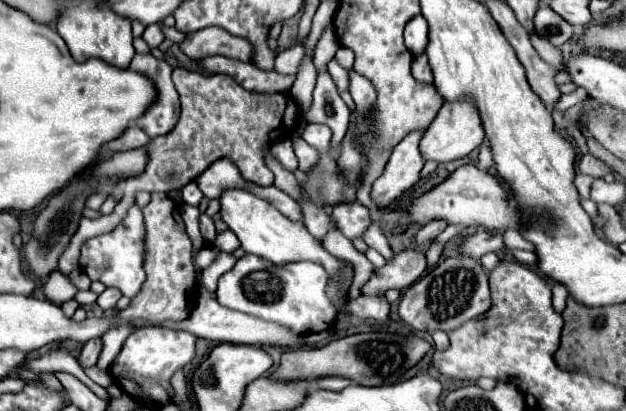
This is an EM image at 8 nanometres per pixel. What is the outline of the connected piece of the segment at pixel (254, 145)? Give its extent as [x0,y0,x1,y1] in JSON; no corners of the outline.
[60,68,299,275]

